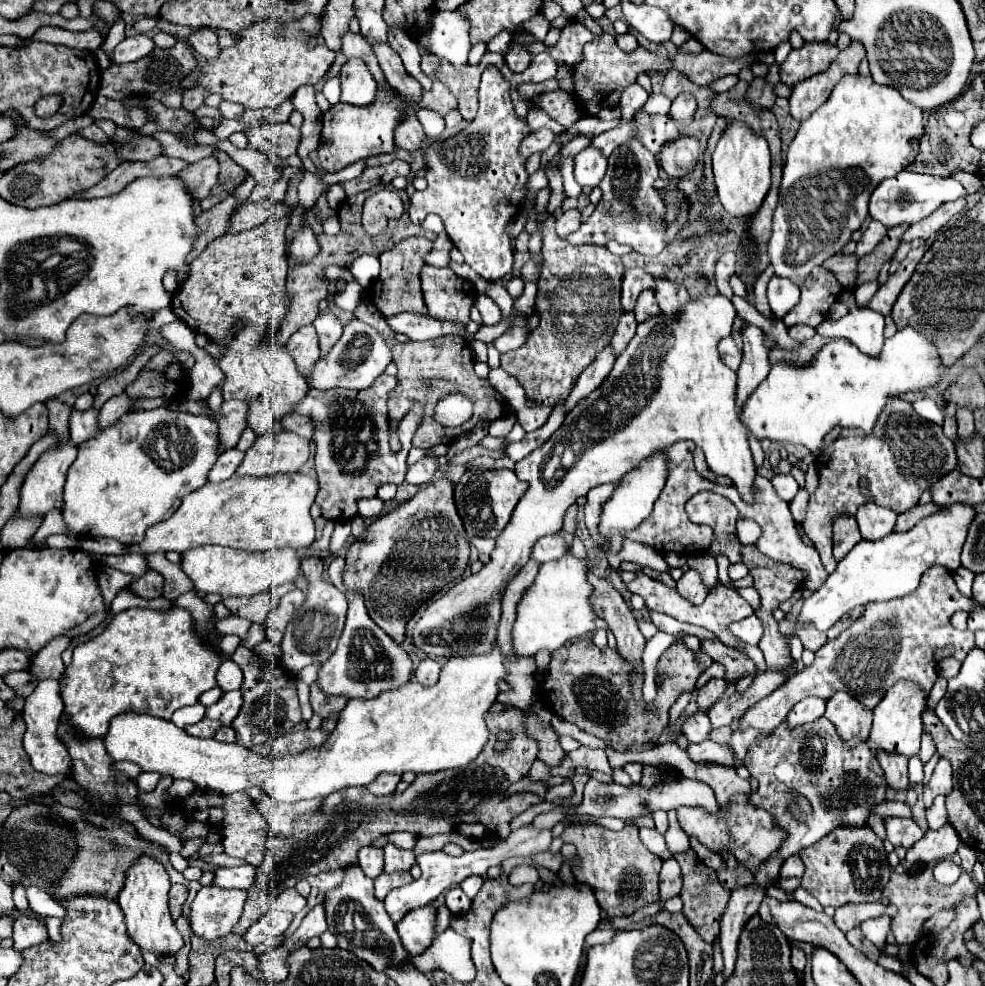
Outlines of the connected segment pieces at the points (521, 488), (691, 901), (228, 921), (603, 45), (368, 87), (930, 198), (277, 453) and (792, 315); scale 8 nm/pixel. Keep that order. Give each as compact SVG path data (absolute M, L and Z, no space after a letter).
M480 468L466 470L462 480L454 486L454 500L468 538L474 536L498 538L498 534L510 522L514 506L518 504L518 500L526 490L528 484L518 480L512 470L480 470Z
M682 852L682 854L674 854L676 862L680 864L682 868L682 878L684 878L684 886L682 886L682 892L680 892L680 898L684 902L684 916L688 918L690 926L694 926L694 930L702 936L704 942L714 942L718 932L720 932L720 918L728 906L728 900L730 900L730 892L724 890L718 882L718 876L712 868L704 866L702 860L692 852Z
M216 886L200 888L190 904L190 930L204 940L216 940L230 934L236 918L242 914L246 890L226 890Z
M602 34L602 36L596 36L592 42L588 42L584 46L584 58L582 62L578 62L574 66L574 82L576 82L576 96L578 100L582 102L582 108L596 116L596 112L600 108L608 108L610 106L610 92L616 90L616 104L618 104L618 98L622 94L622 90L630 84L636 82L636 76L640 72L648 72L648 70L656 70L656 72L666 72L670 68L670 60L668 58L660 58L656 54L652 54L650 50L646 50L644 46L638 46L632 54L626 54L618 48L614 36L610 34Z
M352 58L342 66L340 86L340 102L352 106L370 106L370 102L374 102L376 98L376 80L372 78L368 66L360 58Z
M902 170L896 176L884 180L882 184L876 186L870 198L870 216L878 222L882 222L886 228L894 228L900 224L916 224L922 218L930 216L942 202L952 202L966 196L964 186L954 180L954 178L936 178L936 176L926 176L926 174L916 174Z
M294 432L262 434L246 450L236 476L274 476L298 472L308 460L308 440Z
M814 268L806 276L806 282L802 282L800 292L800 302L782 318L786 328L794 324L806 324L816 328L820 322L828 318L830 306L838 300L842 286L828 270Z

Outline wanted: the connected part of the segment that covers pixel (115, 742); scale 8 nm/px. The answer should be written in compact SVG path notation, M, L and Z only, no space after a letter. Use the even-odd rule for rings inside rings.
M498 646L484 656L456 656L446 662L440 672L440 680L434 686L420 686L410 682L400 690L384 692L374 700L350 700L340 712L336 728L330 732L322 746L304 750L300 754L286 754L280 758L264 758L244 746L218 742L214 738L190 738L182 728L168 720L154 718L150 714L120 714L112 720L108 734L104 736L106 750L112 760L136 762L146 772L158 772L172 776L174 780L190 780L202 790L214 790L222 794L234 794L258 786L264 794L280 802L300 802L310 798L328 796L350 786L368 786L378 774L404 774L404 772L438 772L446 768L468 766L488 742L488 728L484 714L498 696L496 682L504 678L504 656Z

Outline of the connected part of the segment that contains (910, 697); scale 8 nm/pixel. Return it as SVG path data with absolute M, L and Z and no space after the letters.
M898 682L894 684L882 702L874 708L874 724L870 730L868 746L874 756L878 756L878 750L882 752L896 752L904 754L908 758L916 756L920 752L920 736L922 736L922 712L926 708L926 696L922 690L918 690L912 682Z

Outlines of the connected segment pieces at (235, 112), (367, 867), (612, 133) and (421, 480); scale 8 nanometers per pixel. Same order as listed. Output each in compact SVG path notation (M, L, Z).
M220 102L218 110L220 110L222 118L238 118L244 112L244 108L240 104L234 104L234 102Z
M366 846L358 852L358 864L368 878L376 878L384 870L384 854L382 854L380 848Z
M624 122L622 128L612 128L612 130L606 130L598 136L594 136L592 146L602 150L602 154L606 154L606 158L608 158L612 154L612 150L618 148L622 142L626 142L632 134L634 134L634 126L630 126L630 122Z
M428 452L424 458L420 458L416 464L412 464L406 472L406 482L410 484L426 484L432 480L434 472L438 470L438 464L436 464L436 456L432 452Z

